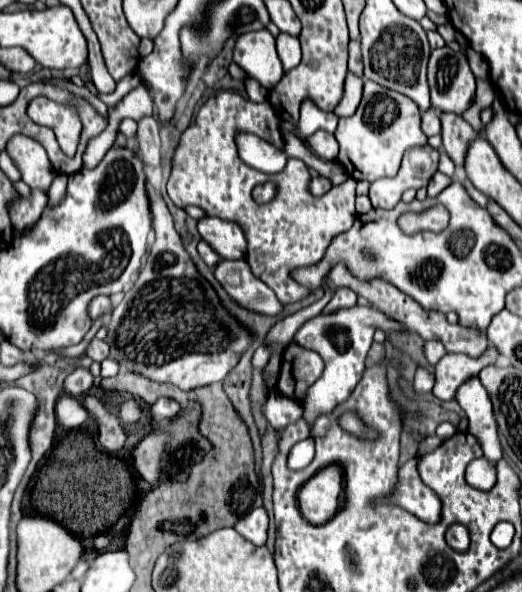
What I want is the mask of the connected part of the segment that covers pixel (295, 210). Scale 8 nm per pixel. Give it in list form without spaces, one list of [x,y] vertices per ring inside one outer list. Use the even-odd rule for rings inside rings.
[[[220,91],[206,100],[196,116],[196,122],[190,124],[190,128],[182,134],[168,180],[168,196],[179,208],[200,206],[208,216],[238,222],[248,238],[246,262],[250,264],[254,276],[266,282],[276,292],[281,303],[300,301],[308,296],[308,290],[290,278],[290,270],[320,262],[326,246],[330,244],[330,238],[352,226],[356,214],[356,180],[348,178],[326,194],[314,196],[308,190],[308,182],[312,180],[308,166],[298,158],[290,158],[284,170],[278,174],[258,172],[238,158],[234,142],[236,128],[252,128],[254,134],[268,138],[276,146],[282,146],[280,120],[268,102],[254,104],[236,91]],[[262,128],[270,130],[272,134],[260,134]],[[268,180],[280,186],[280,194],[276,194],[272,202],[258,206],[252,200],[250,192],[254,188],[254,182]]]

